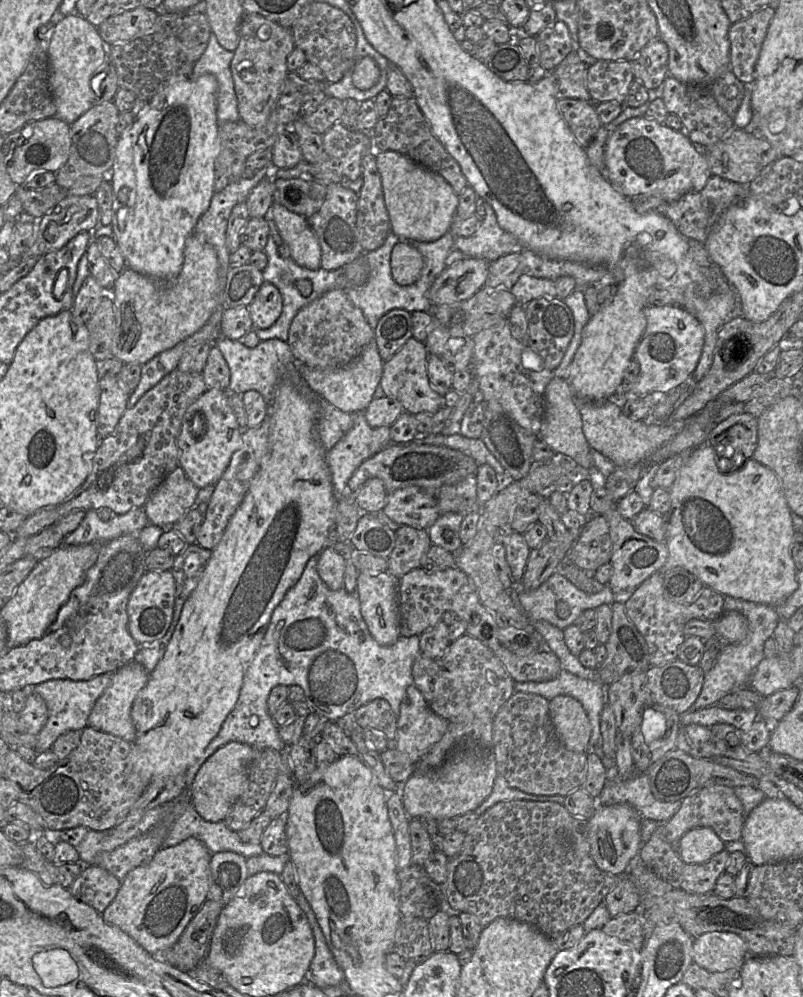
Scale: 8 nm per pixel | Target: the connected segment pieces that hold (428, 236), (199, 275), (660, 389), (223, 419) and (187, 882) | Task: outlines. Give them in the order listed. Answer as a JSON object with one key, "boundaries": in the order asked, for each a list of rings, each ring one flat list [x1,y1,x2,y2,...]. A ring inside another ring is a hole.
{"boundaries":[[[392,150,375,151,375,160,392,232,401,240,432,242,450,231,459,196,441,175]],[[193,233,186,239,182,269,174,279,155,279,126,267,115,281,112,300,115,306,112,355,125,364,145,364,196,333,222,303,216,251]],[[647,306,646,329,636,347,634,358,640,365,638,379,631,384,622,384,616,398,639,397,651,393,668,393,692,378,702,354,705,333,699,320,680,306]],[[208,388,188,407,177,441,179,465,197,488,217,484,233,453,242,445,242,431,229,403,229,391]],[[194,837,175,846,162,847,148,863,134,868,122,880,115,898,102,913,104,921,128,934,151,955,173,947,208,899,211,855,206,846]]]}

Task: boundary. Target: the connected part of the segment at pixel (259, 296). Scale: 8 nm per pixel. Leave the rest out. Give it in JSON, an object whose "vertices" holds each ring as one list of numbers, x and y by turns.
{"vertices":[[264,281,247,307,253,328,268,329,278,320,283,311,282,295,276,286]]}

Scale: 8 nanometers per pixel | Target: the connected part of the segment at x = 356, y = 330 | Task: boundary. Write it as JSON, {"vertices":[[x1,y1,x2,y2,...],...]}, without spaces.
{"vertices":[[334,289,297,313,291,323,287,343,299,365,332,371,352,362,373,340,374,329,370,327,362,311,344,290]]}

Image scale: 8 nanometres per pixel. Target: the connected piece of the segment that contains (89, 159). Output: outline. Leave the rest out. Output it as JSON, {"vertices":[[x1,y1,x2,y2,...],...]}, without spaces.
{"vertices":[[113,101,95,104,70,125,71,147,67,162,55,172,56,181,62,190,68,190,81,177,106,177,112,173,116,158,119,133,116,130,119,110]]}

